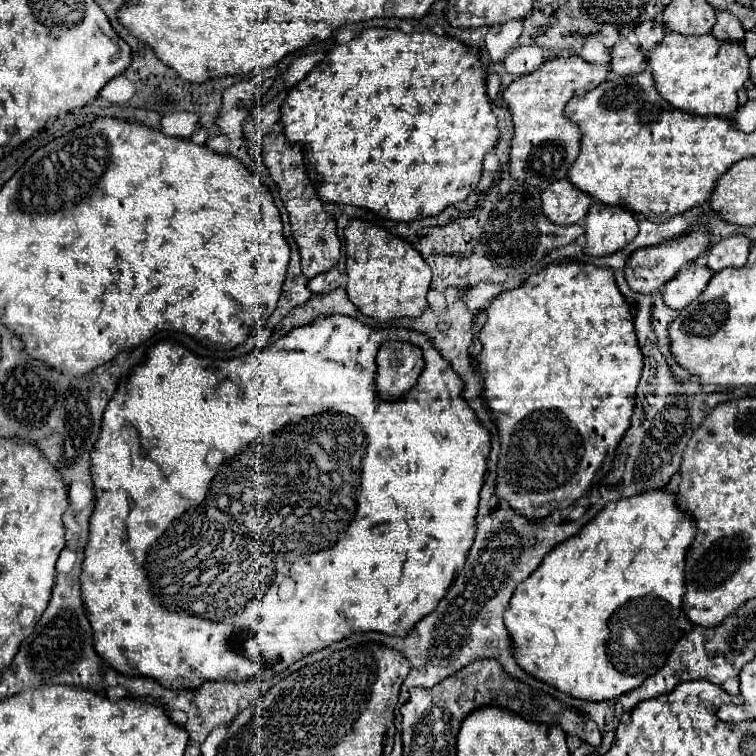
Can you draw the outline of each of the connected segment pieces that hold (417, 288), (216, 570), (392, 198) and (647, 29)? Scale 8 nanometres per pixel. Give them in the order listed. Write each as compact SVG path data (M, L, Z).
M352 219L344 229L346 237L346 291L350 301L368 317L382 323L394 317L420 317L426 309L432 271L422 255L404 239L390 235L386 229Z
M320 315L308 325L294 327L290 333L286 333L284 337L274 341L270 347L262 347L260 351L253 349L246 355L234 357L234 359L200 357L200 355L194 355L190 349L186 349L184 345L180 345L174 339L162 339L162 341L154 343L152 347L148 347L144 361L138 367L134 367L130 371L130 375L124 375L120 379L116 395L108 401L108 407L104 411L102 431L100 431L100 437L94 445L94 451L92 451L92 479L94 479L94 491L96 491L96 507L90 517L90 539L88 539L88 547L84 551L86 559L84 559L82 575L80 575L82 599L86 603L88 619L94 629L94 647L96 647L96 651L100 651L98 655L102 655L116 671L120 671L124 675L152 677L168 689L198 687L198 683L202 683L204 679L208 679L208 681L232 681L232 679L244 681L244 679L250 679L252 675L262 673L262 669L264 669L264 679L270 679L276 673L290 667L294 661L306 657L312 651L324 649L324 647L352 635L354 631L382 631L388 635L404 637L422 617L426 617L428 613L434 611L432 607L436 607L440 603L440 599L446 595L448 587L454 583L454 579L460 573L460 569L464 567L468 551L474 543L478 495L480 495L480 489L484 485L484 475L486 475L486 461L488 461L488 453L490 453L490 433L480 423L476 413L468 407L468 403L464 401L464 397L462 397L464 383L460 383L460 377L454 375L452 365L440 355L440 351L436 351L436 347L432 347L428 343L428 339L424 339L424 335L416 335L412 331L408 331L406 339L416 343L422 349L424 361L426 361L424 371L420 373L418 383L412 387L412 391L408 395L404 395L400 401L382 401L380 393L376 393L376 379L374 379L376 377L376 353L386 339L396 339L396 337L400 337L400 335L398 335L398 329L394 329L394 327L384 327L384 329L368 327L350 315Z
M372 27L362 31L358 37L354 37L348 43L342 43L334 47L320 65L316 65L300 83L296 83L284 105L282 105L282 117L280 121L284 123L284 133L290 143L302 143L304 157L306 157L306 169L308 177L312 183L318 183L318 197L324 203L348 203L348 205L358 205L372 209L374 213L394 219L394 221L414 221L430 215L442 213L448 205L454 205L458 201L464 201L478 185L482 177L482 159L488 151L494 149L500 129L498 129L498 117L492 111L492 103L486 93L486 69L480 61L480 55L470 49L466 43L446 37L446 35L436 35L432 31L412 31L404 33L402 29L386 29L386 27Z
M652 19L648 23L640 23L636 27L636 35L638 35L638 43L644 51L650 51L652 47L656 47L656 43L660 43L660 39L664 39L666 31L664 31L664 23Z

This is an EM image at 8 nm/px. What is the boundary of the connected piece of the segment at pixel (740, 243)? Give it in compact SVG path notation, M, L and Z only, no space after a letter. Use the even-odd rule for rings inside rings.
M732 235L714 243L708 249L708 267L710 271L722 271L726 267L742 267L748 259L750 239L746 235Z

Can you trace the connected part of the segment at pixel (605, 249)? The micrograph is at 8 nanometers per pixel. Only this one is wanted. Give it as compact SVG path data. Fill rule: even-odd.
M594 201L586 217L586 247L588 255L608 255L620 251L638 235L638 215L624 205L604 205Z

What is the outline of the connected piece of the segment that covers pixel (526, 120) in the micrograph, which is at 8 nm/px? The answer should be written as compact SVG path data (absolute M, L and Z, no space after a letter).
M562 55L546 61L530 75L512 81L502 93L504 103L514 117L514 139L510 151L510 173L516 181L526 181L538 189L566 177L570 165L580 153L580 127L564 115L564 107L572 95L584 95L608 77L608 63L594 65L578 55Z

